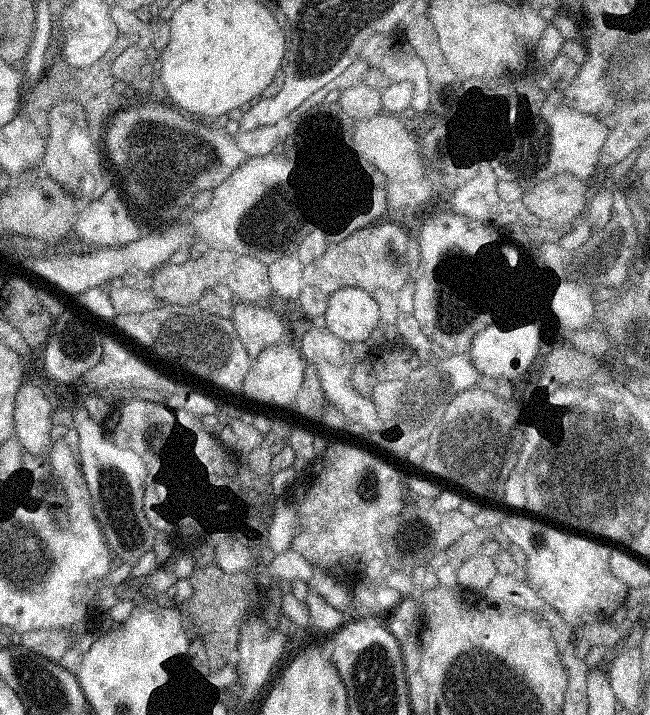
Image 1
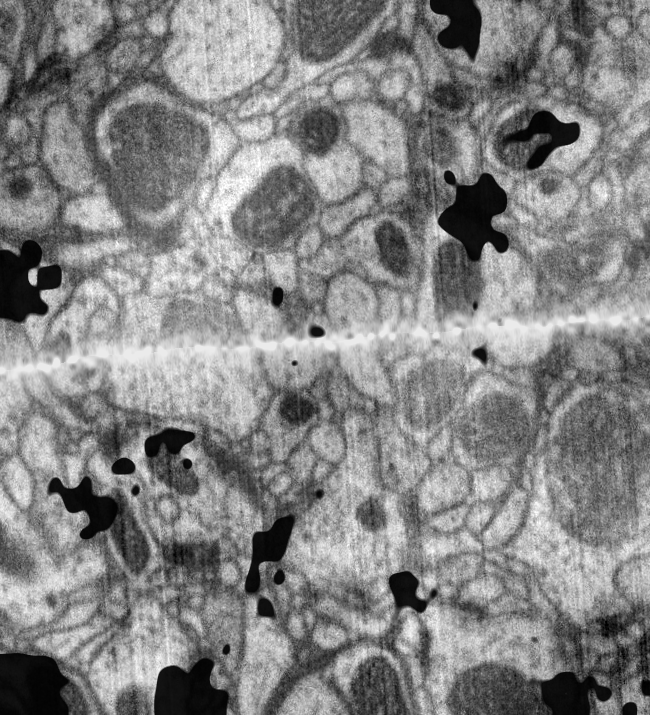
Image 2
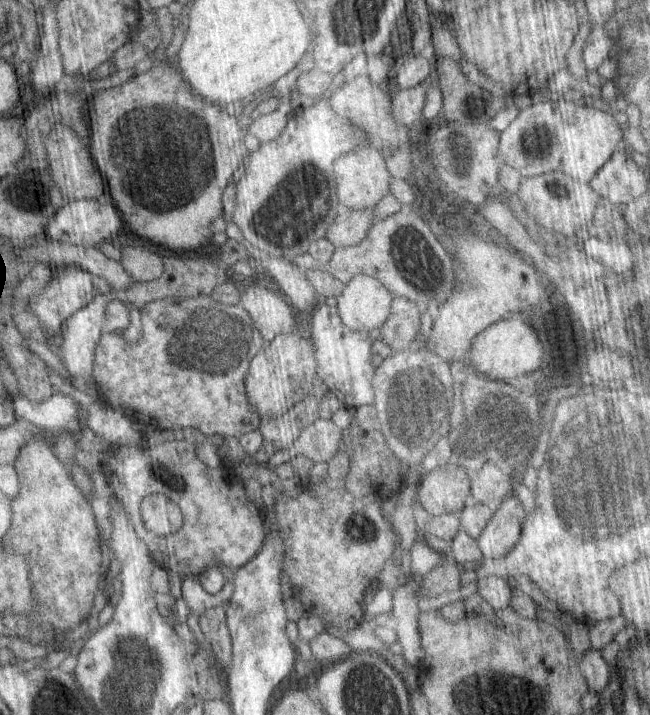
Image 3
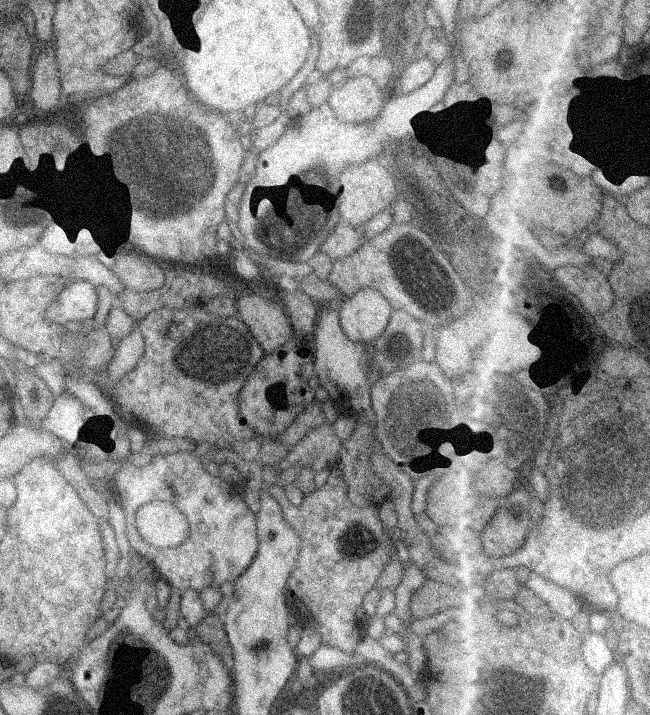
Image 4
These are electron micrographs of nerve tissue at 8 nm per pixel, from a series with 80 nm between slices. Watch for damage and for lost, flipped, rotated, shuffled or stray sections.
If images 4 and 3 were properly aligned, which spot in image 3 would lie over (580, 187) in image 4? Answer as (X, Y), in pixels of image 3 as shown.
(579, 195)

